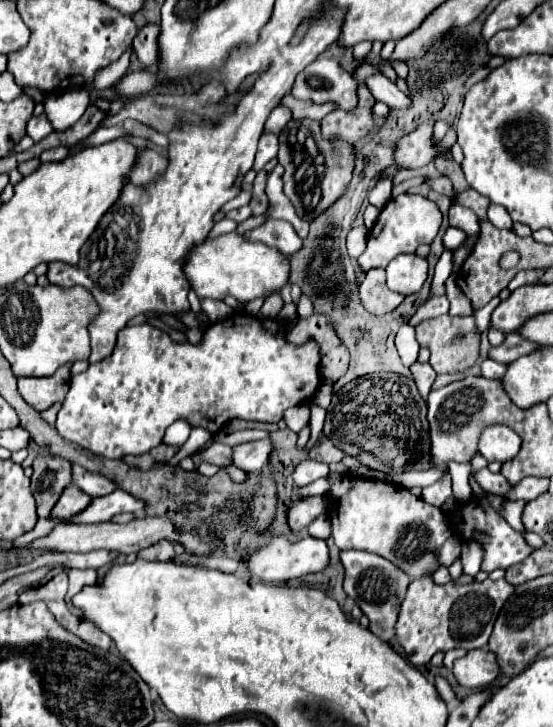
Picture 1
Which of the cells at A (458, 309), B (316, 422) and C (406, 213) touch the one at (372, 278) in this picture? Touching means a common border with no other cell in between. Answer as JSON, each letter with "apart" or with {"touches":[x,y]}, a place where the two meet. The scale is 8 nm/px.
{"A":"apart","B":"apart","C":{"touches":[374,268]}}

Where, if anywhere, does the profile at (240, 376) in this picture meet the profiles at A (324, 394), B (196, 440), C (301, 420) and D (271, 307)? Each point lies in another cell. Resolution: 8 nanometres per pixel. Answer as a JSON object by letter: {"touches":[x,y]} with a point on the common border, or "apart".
{"A":{"touches":[314,392]},"B":{"touches":[204,429]},"C":{"touches":[294,406]},"D":{"touches":[265,318]}}

